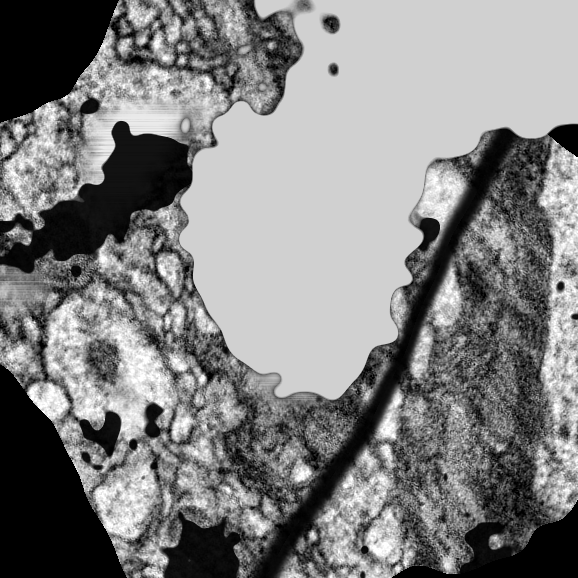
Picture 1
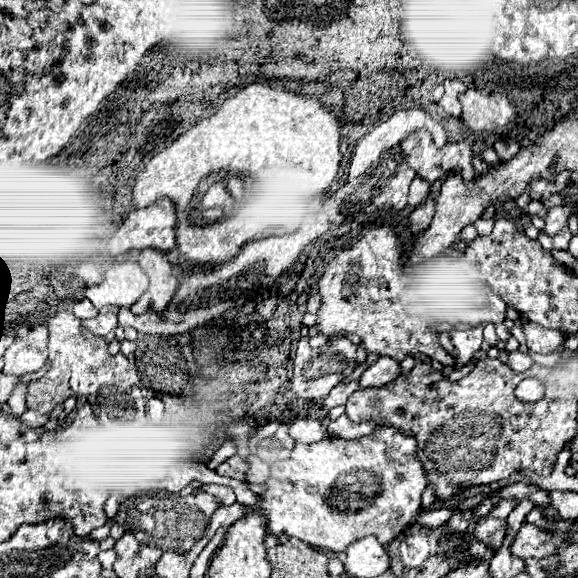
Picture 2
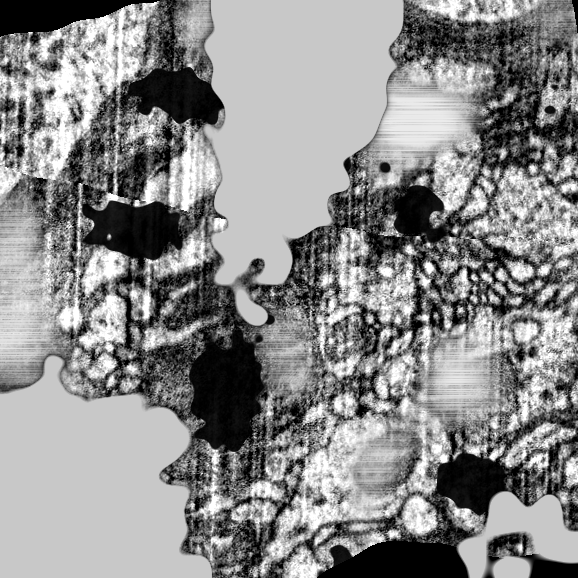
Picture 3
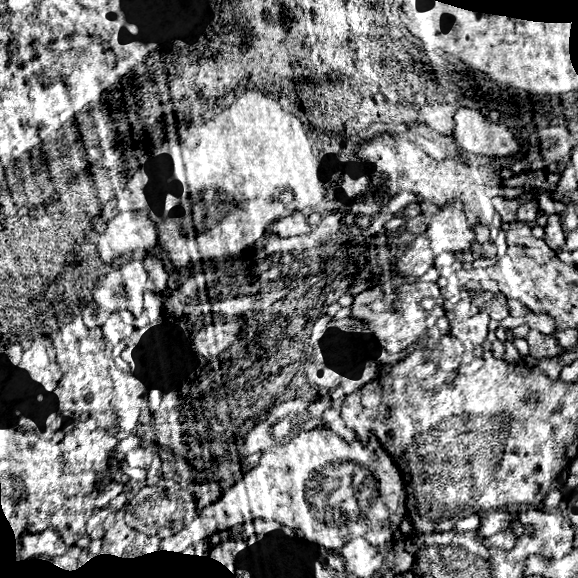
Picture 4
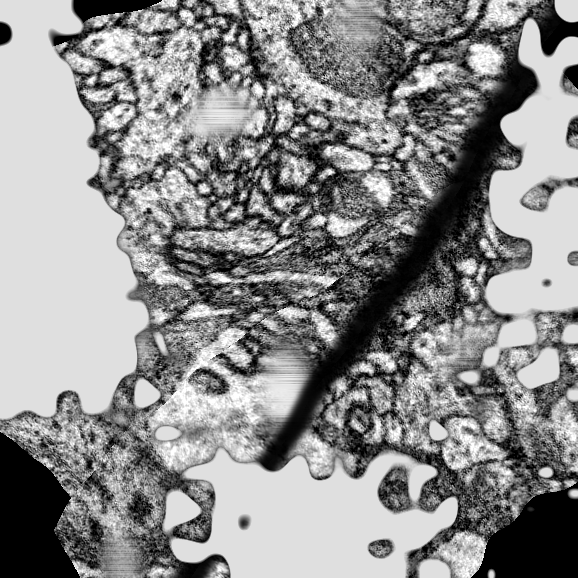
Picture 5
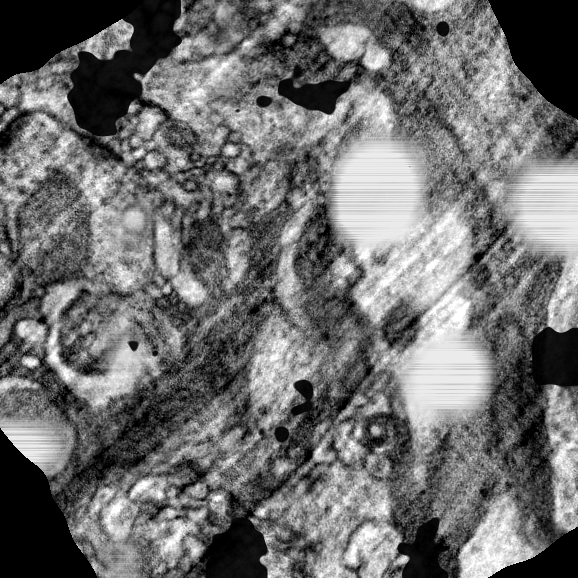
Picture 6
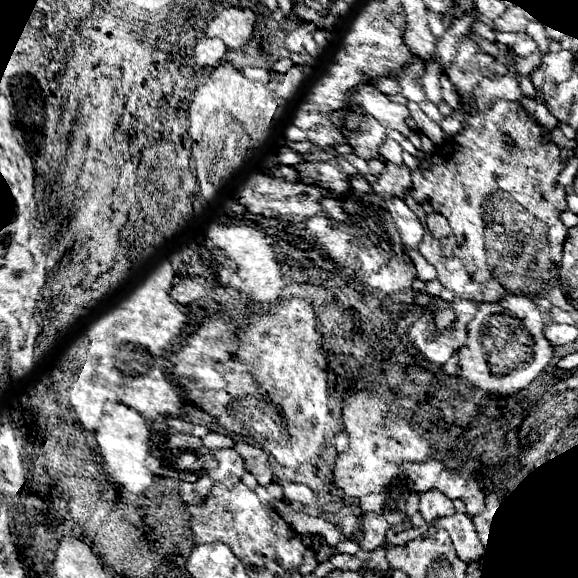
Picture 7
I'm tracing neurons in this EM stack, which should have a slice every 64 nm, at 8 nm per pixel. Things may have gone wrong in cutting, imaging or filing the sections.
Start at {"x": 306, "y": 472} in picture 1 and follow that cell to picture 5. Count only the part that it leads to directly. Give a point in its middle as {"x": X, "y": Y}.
{"x": 411, "y": 322}

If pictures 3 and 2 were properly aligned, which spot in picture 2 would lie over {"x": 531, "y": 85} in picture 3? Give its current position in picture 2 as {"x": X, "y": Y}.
{"x": 542, "y": 141}

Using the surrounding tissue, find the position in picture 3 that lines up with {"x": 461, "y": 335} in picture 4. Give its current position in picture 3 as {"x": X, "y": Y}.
{"x": 449, "y": 295}

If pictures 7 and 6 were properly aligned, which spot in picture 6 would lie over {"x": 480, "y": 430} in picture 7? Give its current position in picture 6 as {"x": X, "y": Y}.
{"x": 106, "y": 424}

